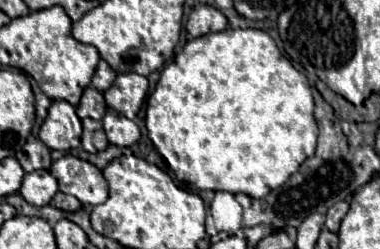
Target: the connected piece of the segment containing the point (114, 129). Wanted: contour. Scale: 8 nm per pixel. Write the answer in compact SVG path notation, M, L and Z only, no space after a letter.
M109 109L107 115L103 117L103 127L109 143L117 147L131 147L133 143L139 141L139 127L121 113L115 113L113 109Z

